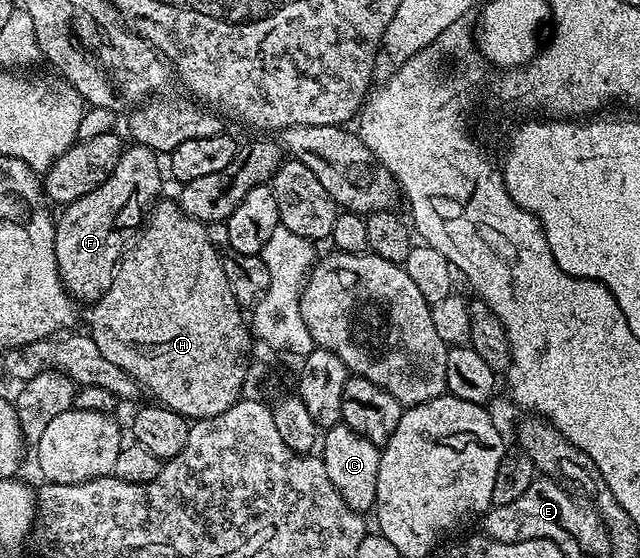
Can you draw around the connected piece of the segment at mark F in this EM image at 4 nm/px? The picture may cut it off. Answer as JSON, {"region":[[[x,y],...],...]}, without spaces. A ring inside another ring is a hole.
{"region":[[[131,145],[120,154],[108,179],[62,208],[63,216],[58,216],[55,225],[55,256],[59,276],[72,300],[94,304],[113,285],[115,268],[125,250],[123,214],[127,211],[128,225],[138,228],[160,198],[163,175],[159,172],[159,159],[149,147]]]}

